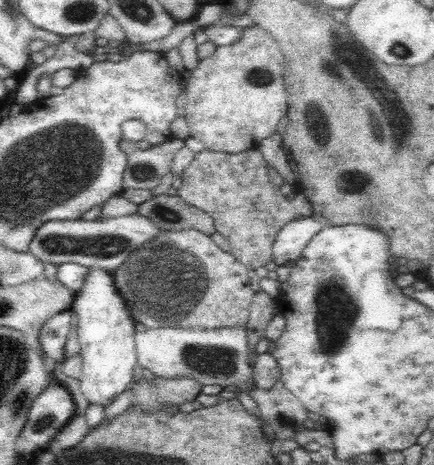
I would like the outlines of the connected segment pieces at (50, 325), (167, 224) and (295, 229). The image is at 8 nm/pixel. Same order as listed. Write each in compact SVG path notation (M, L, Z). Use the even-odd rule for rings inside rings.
M72 311L57 312L42 325L37 342L39 350L46 354L47 358L54 363L64 363L63 348L66 336L72 327Z
M178 194L153 196L138 205L136 214L148 218L162 231L196 229L206 235L216 232L214 220L200 208L189 206Z
M311 216L300 217L286 224L276 234L276 240L274 240L272 248L273 261L278 266L292 266L300 258L302 250L310 242L312 236L324 227L321 222L314 220Z

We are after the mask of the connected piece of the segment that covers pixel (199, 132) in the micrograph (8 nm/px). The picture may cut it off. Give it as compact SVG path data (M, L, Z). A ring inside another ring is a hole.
M258 25L244 29L238 42L228 46L217 46L216 52L199 60L196 69L186 76L186 123L190 137L204 143L205 149L212 152L236 154L255 148L278 128L282 128L282 116L288 108L288 92L284 83L285 60L276 41Z

